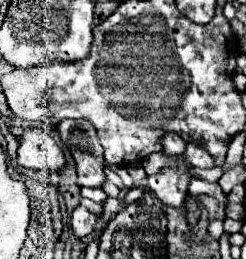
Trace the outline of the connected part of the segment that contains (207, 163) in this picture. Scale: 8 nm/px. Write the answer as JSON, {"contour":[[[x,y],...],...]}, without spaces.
{"contour":[[[188,142],[183,158],[186,162],[200,166],[200,168],[212,168],[214,166],[214,158],[202,146],[198,146],[196,142]]]}

